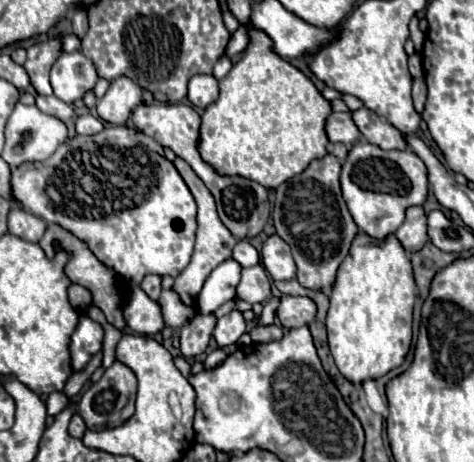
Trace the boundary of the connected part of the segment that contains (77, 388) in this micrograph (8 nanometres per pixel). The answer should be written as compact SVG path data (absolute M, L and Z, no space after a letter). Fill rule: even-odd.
M96 353L84 369L74 371L74 373L68 377L68 381L66 381L66 385L64 385L64 393L66 393L68 397L76 397L76 395L84 389L84 385L88 383L90 375L92 375L100 365L102 365L102 353Z

